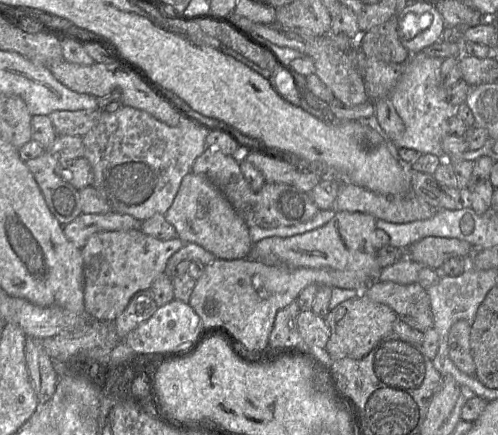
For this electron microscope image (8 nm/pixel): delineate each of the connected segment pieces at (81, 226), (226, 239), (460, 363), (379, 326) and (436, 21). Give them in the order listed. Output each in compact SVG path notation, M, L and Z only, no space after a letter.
M109 212L107 214L80 214L72 222L63 226L67 239L82 248L87 239L98 232L129 231L140 229L138 220L127 214Z
M190 172L183 177L173 203L164 216L174 227L177 238L185 244L199 245L218 259L244 259L253 245L245 221L222 192L203 175Z
M465 320L454 323L448 334L449 358L463 373L475 377L475 364L471 354L470 332L471 325Z
M361 293L330 310L325 317L330 330L326 350L332 360L342 358L362 359L386 335L393 331L396 313L388 306L376 303Z
M410 2L398 15L398 36L410 57L437 43L445 30L433 3Z

